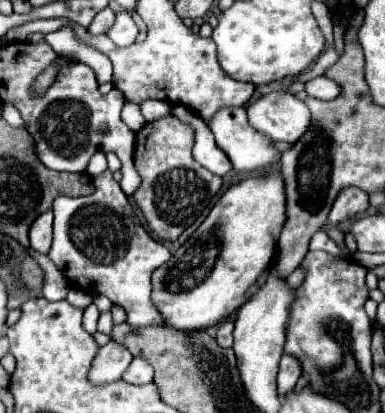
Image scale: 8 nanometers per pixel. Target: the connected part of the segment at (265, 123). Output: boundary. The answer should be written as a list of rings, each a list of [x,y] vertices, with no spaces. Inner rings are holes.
[[[268,93],[246,111],[250,125],[274,141],[296,143],[310,127],[310,109],[292,93]]]

